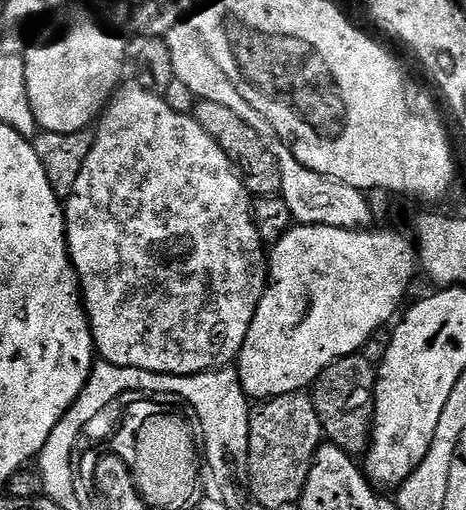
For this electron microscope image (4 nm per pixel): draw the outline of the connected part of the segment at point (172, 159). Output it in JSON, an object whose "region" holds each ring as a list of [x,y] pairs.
{"region":[[[137,82],[123,83],[118,91],[110,97],[109,104],[106,105],[106,109],[103,110],[100,119],[97,121],[96,131],[94,132],[94,145],[80,170],[80,178],[76,178],[76,186],[72,186],[72,194],[65,197],[64,211],[66,214],[66,244],[70,248],[70,260],[74,263],[75,274],[78,275],[78,286],[82,289],[82,302],[86,306],[86,316],[90,319],[90,333],[94,339],[97,355],[105,363],[124,366],[125,368],[135,368],[136,370],[148,370],[149,372],[164,374],[165,376],[195,376],[201,372],[213,372],[219,368],[233,365],[237,361],[240,350],[248,338],[248,326],[252,326],[252,318],[256,314],[256,306],[260,306],[260,298],[266,293],[268,248],[267,245],[262,243],[260,234],[254,225],[252,197],[246,189],[245,179],[235,168],[234,163],[230,161],[228,154],[224,154],[224,150],[220,150],[218,143],[196,123],[193,115],[181,116],[172,110],[171,106],[168,106],[168,102],[163,100],[163,97],[144,90]]]}

